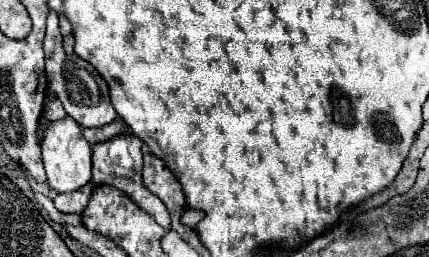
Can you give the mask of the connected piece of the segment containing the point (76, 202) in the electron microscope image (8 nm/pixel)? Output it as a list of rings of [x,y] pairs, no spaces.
[[[85,184],[85,186],[81,186],[79,190],[75,190],[75,192],[71,192],[71,194],[57,194],[53,202],[55,202],[57,210],[63,212],[63,214],[69,214],[69,212],[81,214],[83,208],[87,206],[87,200],[91,198],[93,188],[95,188],[95,186]]]

